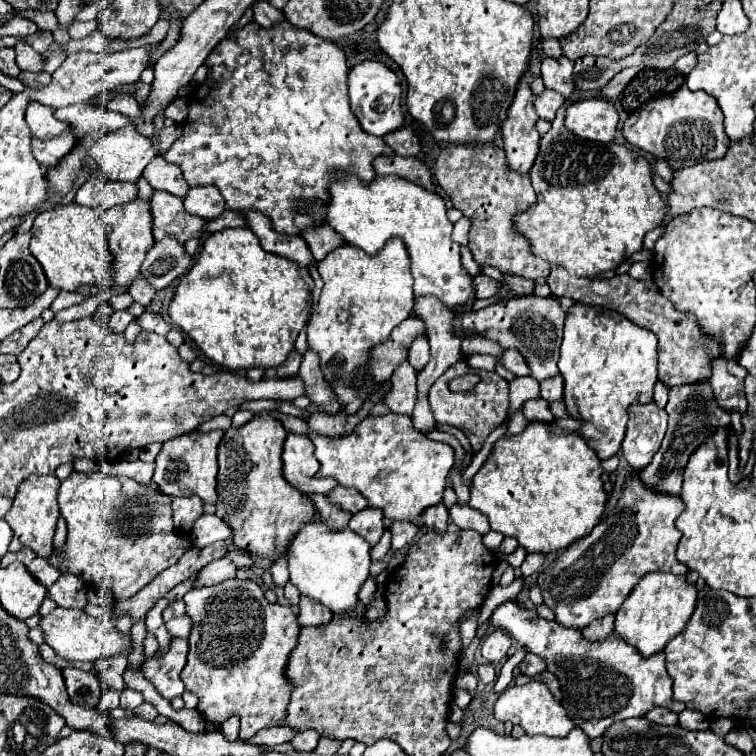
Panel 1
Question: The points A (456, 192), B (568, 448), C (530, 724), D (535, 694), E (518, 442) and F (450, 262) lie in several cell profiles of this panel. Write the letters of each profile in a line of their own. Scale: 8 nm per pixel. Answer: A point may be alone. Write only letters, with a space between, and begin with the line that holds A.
A
B E
C D
F

